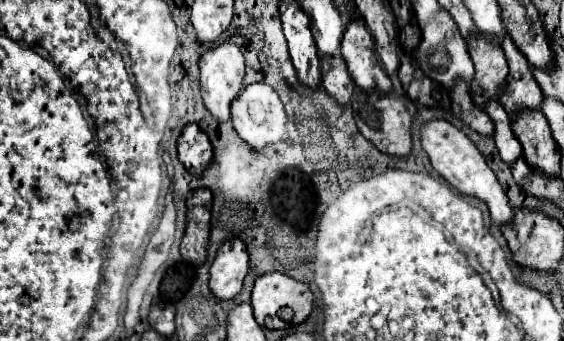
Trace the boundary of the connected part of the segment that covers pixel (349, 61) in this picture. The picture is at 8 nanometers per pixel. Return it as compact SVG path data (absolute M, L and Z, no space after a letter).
M358 17L346 25L344 39L340 41L340 51L352 79L358 83L362 91L370 91L370 89L390 91L392 89L390 77L378 65L380 61L378 61L378 55L374 53L374 39Z

